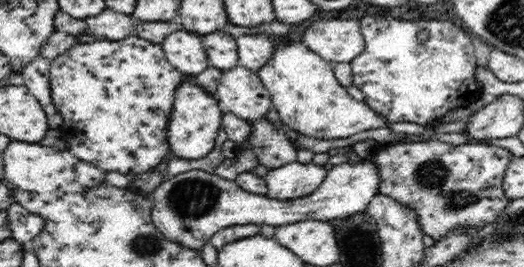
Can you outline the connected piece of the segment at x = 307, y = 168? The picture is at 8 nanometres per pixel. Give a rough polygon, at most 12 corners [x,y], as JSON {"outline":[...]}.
{"outline":[[293,162],[264,177],[267,196],[298,199],[318,189],[325,165]]}

